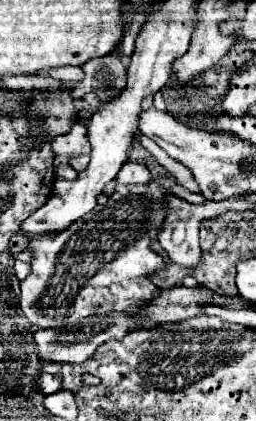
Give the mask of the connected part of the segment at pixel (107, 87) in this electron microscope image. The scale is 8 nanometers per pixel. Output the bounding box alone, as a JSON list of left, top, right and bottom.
[57,53,125,101]

